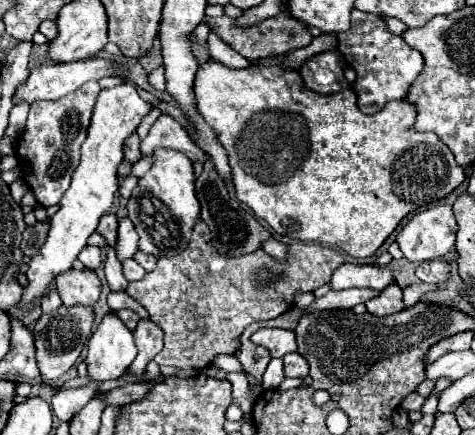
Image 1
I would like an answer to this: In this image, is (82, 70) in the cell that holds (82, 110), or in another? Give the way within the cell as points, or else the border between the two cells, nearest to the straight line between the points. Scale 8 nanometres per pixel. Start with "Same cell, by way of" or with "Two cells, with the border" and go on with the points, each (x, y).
Two cells, with the border (30, 105), (39, 101), (59, 100), (66, 96), (66, 94), (77, 90), (86, 82), (98, 81)

